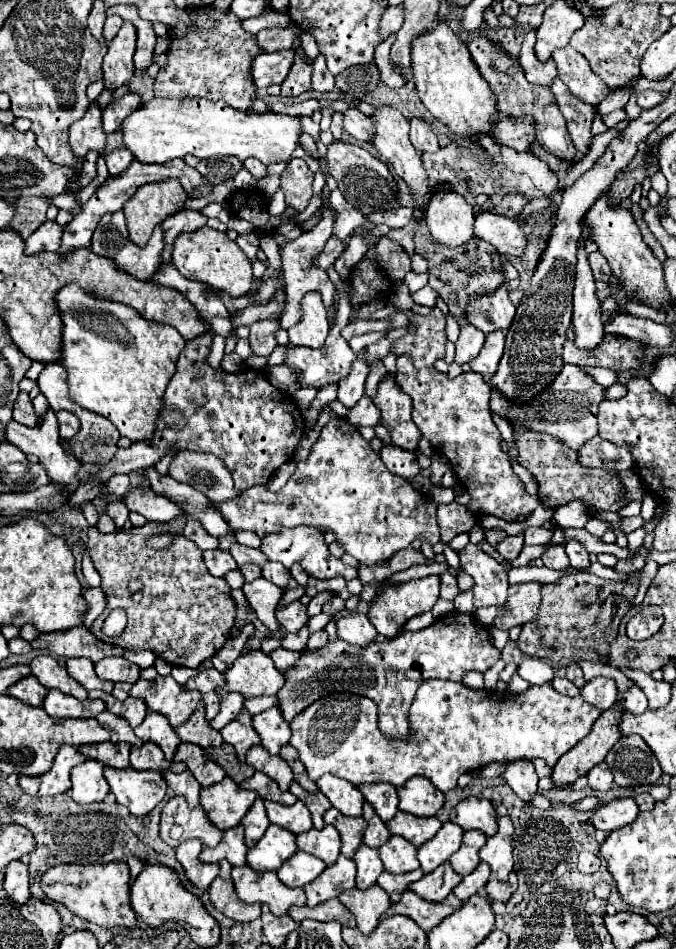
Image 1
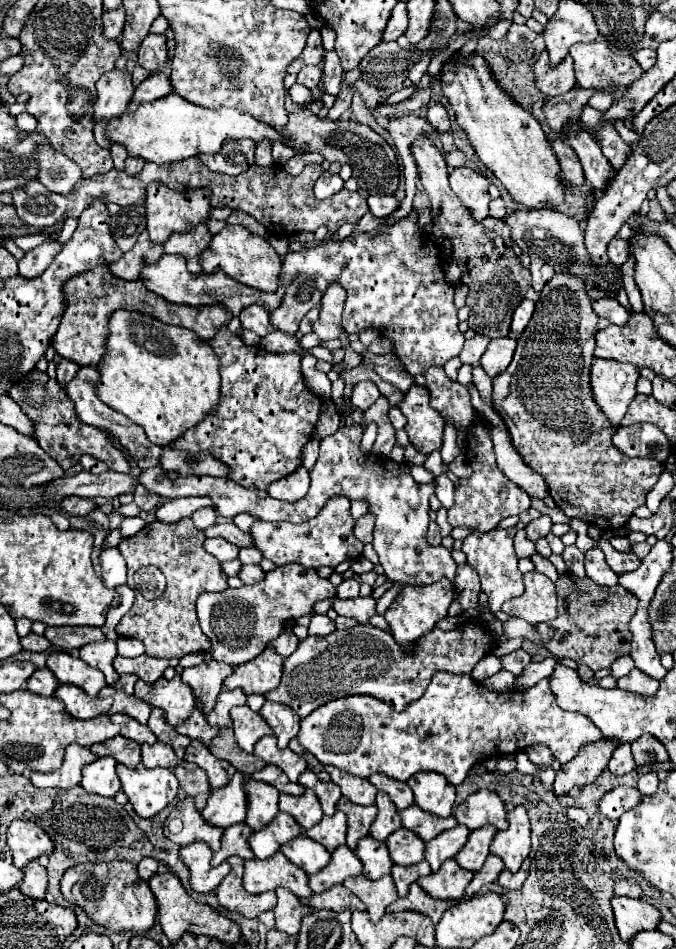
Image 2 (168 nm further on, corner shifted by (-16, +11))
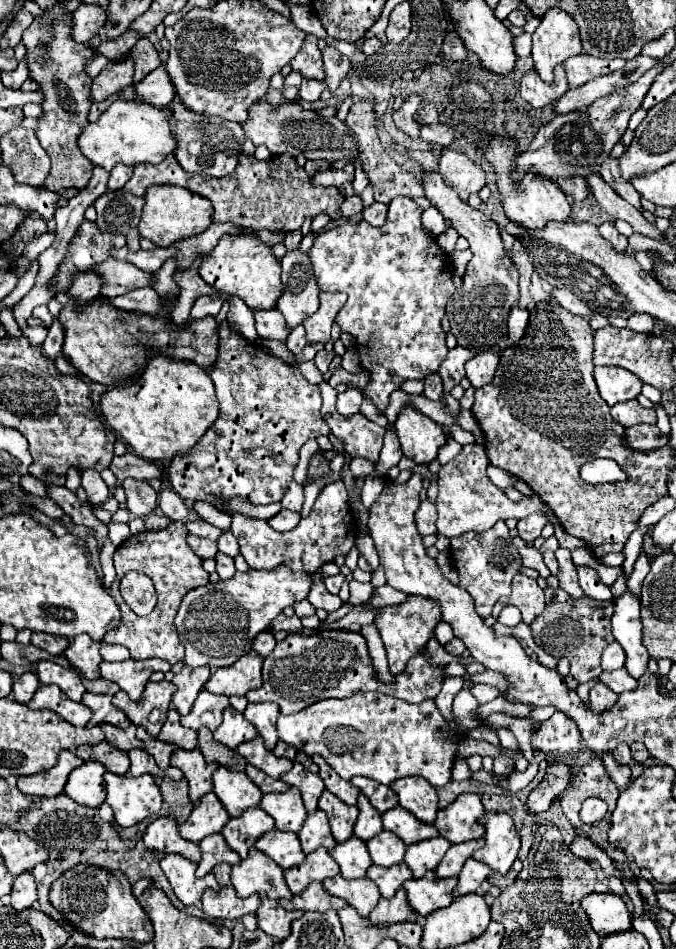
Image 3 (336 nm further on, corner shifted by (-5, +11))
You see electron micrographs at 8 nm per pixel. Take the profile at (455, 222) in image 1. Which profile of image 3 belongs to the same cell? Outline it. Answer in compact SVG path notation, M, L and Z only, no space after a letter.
M445 150L439 156L439 174L463 202L467 202L471 194L477 194L485 186L485 172L481 166L455 150Z

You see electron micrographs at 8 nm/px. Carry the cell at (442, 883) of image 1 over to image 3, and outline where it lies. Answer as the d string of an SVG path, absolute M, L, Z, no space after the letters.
M427 872L423 878L407 880L403 888L407 890L407 900L419 916L427 916L439 908L453 902L453 888L457 878L439 878L435 872Z

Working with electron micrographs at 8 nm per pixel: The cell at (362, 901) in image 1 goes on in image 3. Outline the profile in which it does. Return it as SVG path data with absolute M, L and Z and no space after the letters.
M341 874L323 880L325 890L329 890L333 896L339 896L343 900L347 900L361 918L367 918L369 912L377 906L381 894L377 884L373 884L373 880L369 878L359 878L359 880L345 880Z

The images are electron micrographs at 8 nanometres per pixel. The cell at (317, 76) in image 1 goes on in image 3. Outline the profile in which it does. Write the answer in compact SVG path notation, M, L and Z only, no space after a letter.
M303 80L301 84L301 90L299 90L299 98L301 100L309 100L309 102L315 102L321 98L321 92L325 90L325 82L323 80Z

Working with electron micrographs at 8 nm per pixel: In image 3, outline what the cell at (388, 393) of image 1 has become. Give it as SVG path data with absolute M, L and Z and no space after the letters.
M403 406L395 422L395 430L401 442L401 450L415 464L429 464L437 458L439 446L445 444L441 426L415 406Z

